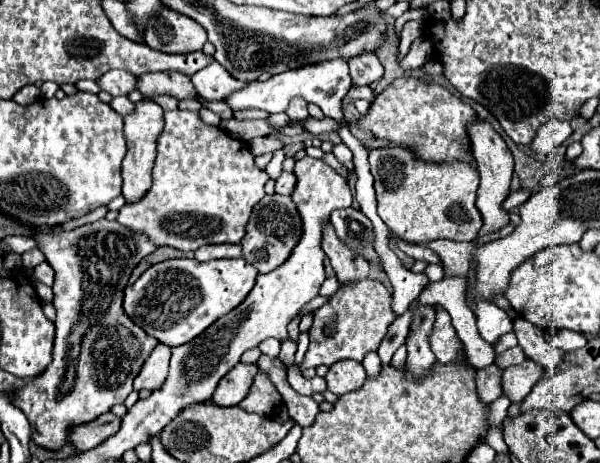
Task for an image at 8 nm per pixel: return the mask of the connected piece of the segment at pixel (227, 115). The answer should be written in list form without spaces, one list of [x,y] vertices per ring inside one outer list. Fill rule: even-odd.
[[[198,95],[196,100],[202,103],[205,108],[208,108],[211,111],[215,112],[221,119],[230,119],[231,117],[233,117],[233,111],[224,102],[217,101],[205,102]]]

